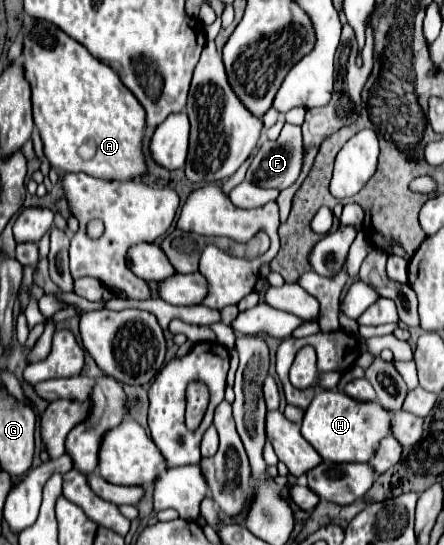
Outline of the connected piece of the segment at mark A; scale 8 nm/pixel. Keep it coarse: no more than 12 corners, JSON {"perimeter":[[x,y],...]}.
{"perimeter":[[23,19],[51,167],[149,173],[145,109],[51,23]]}

